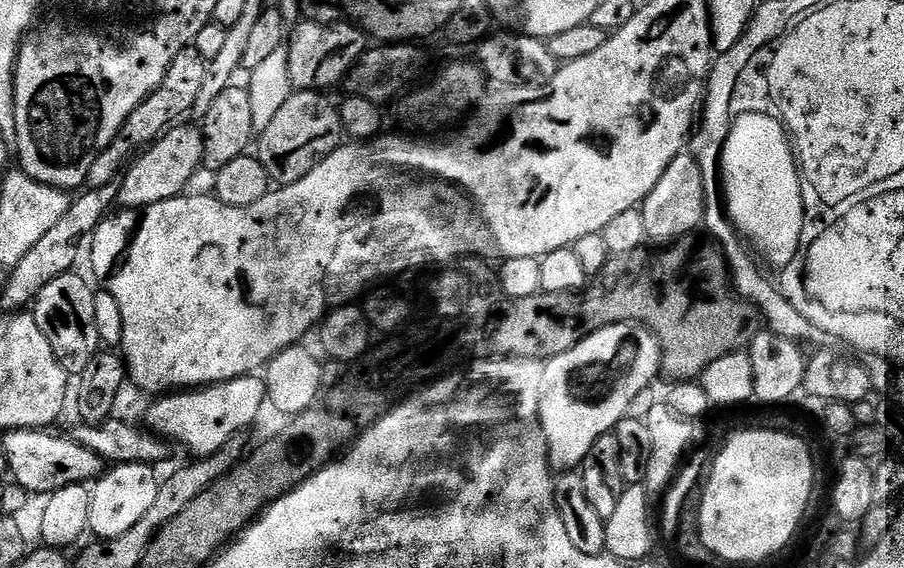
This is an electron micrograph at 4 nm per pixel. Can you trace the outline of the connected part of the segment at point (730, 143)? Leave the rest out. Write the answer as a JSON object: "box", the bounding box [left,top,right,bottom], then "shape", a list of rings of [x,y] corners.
{"box":[720,116,806,267],"shape":[[[763,116],[734,120],[731,127],[720,152],[720,180],[724,183],[722,204],[726,216],[736,232],[756,252],[760,251],[759,259],[764,259],[765,265],[786,267],[785,261],[793,257],[796,245],[806,236],[806,221],[800,216],[802,205],[800,196],[796,196],[796,176],[792,176],[788,148],[784,148],[784,140],[780,140],[780,128]]]}

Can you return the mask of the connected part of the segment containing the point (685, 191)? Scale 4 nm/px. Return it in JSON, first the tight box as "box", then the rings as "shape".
{"box":[639,154,706,246],"shape":[[[681,154],[666,166],[662,178],[658,178],[658,186],[650,190],[644,203],[639,205],[642,214],[644,235],[653,245],[668,246],[673,242],[685,239],[696,227],[700,228],[705,209],[706,186],[692,177],[692,160],[688,154]]]}

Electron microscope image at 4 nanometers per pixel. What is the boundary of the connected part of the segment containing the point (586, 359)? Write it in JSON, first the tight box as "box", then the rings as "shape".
{"box":[536,324,660,473],"shape":[[[611,324],[585,336],[578,346],[558,354],[541,367],[544,369],[538,372],[536,415],[540,435],[544,437],[544,445],[548,448],[548,462],[557,473],[579,469],[579,464],[584,459],[585,463],[593,455],[592,447],[625,419],[626,410],[634,398],[649,391],[648,383],[660,372],[660,346],[657,339],[646,332],[649,331],[635,324]]]}

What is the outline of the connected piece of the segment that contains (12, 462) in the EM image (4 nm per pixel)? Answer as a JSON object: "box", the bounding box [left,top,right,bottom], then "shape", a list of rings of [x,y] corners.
{"box":[2,428,106,498],"shape":[[[33,428],[3,433],[2,455],[8,463],[11,479],[17,486],[25,488],[30,494],[36,495],[37,492],[40,498],[44,498],[68,486],[99,481],[105,475],[106,461],[102,457],[67,435],[51,436],[50,433],[48,430]]]}

